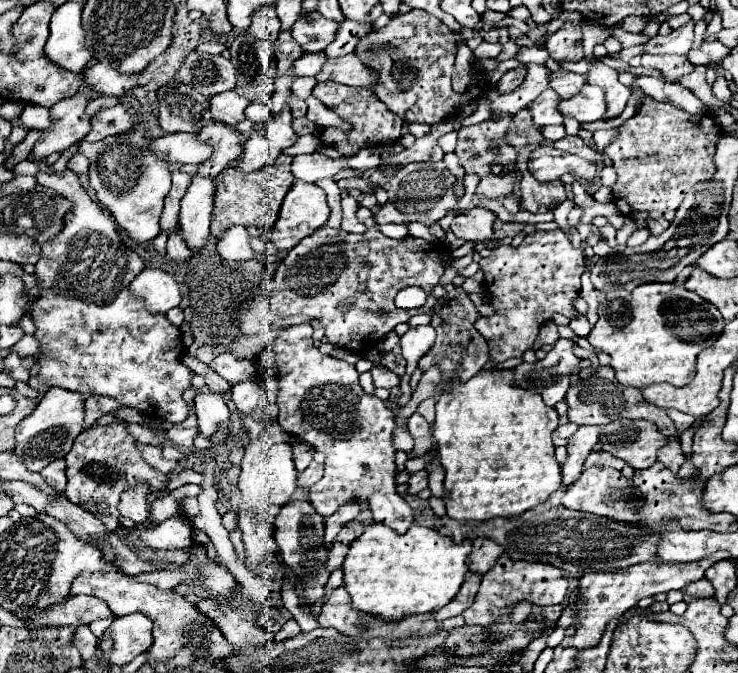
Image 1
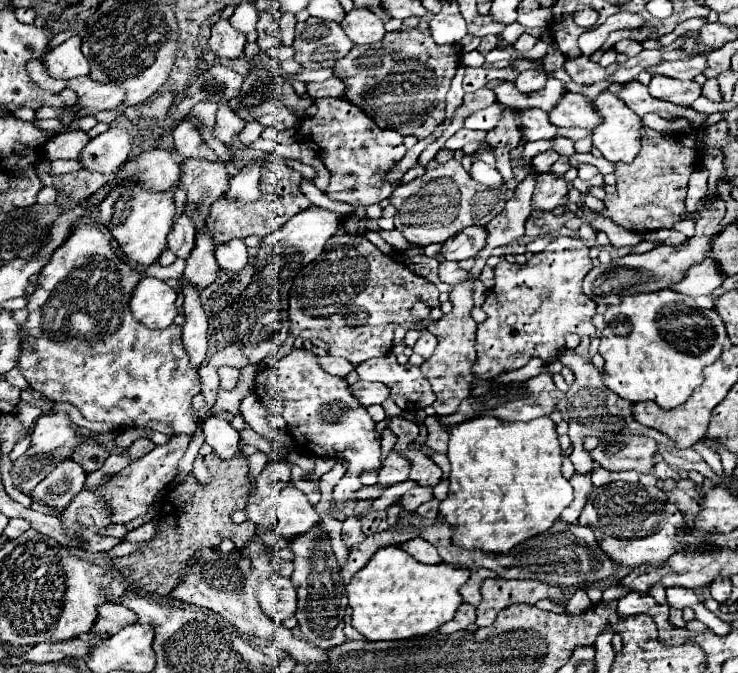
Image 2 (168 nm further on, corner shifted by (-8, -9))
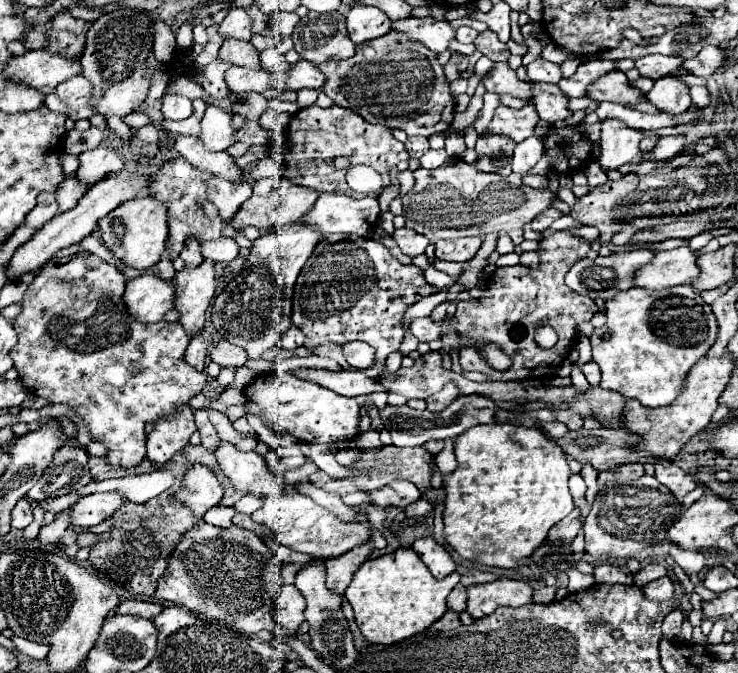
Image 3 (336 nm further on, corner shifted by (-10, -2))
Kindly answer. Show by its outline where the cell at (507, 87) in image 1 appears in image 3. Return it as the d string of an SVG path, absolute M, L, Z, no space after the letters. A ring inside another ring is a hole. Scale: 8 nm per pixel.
M535 59L531 65L527 65L527 75L533 81L541 81L541 83L559 83L563 77L561 65L545 59Z

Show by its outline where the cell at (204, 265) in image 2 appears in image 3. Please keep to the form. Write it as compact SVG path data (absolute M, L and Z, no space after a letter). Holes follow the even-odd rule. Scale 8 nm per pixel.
M203 261L197 269L183 269L173 279L175 285L175 309L179 311L179 323L187 335L203 331L205 311L215 293L213 263Z

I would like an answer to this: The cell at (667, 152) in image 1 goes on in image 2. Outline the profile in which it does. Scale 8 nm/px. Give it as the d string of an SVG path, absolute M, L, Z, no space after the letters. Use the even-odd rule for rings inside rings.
M649 126L641 128L641 150L637 158L631 164L615 164L615 178L617 178L617 192L613 196L605 196L605 208L603 216L609 216L615 220L615 224L623 226L625 230L645 234L657 228L673 228L679 220L683 220L683 210L685 210L685 192L687 192L687 182L691 174L701 168L701 156L697 150L685 146L681 142L681 136L665 136L661 132L655 132Z

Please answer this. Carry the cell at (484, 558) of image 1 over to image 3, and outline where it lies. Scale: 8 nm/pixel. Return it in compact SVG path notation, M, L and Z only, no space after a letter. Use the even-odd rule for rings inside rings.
M459 581L455 585L455 589L447 597L447 607L449 607L449 611L463 613L465 611L465 603L467 603L467 583Z

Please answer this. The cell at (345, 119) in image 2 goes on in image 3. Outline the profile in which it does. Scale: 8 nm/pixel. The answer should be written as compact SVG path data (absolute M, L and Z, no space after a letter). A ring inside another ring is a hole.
M311 105L301 109L297 115L293 115L289 123L289 141L283 157L287 179L295 181L297 185L311 187L319 193L325 191L349 193L349 187L345 183L345 173L335 171L333 167L333 159L337 155L347 155L351 159L351 165L369 165L383 177L387 177L389 171L401 161L409 161L409 153L405 145L391 135L391 129L381 125L371 125L351 109L343 109L337 105L329 109L321 109L317 105Z

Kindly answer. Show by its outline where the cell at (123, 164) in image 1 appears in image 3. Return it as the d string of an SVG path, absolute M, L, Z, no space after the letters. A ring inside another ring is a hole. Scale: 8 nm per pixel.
M139 197L121 203L99 221L99 231L105 247L127 267L151 269L167 247L167 207L153 197Z

